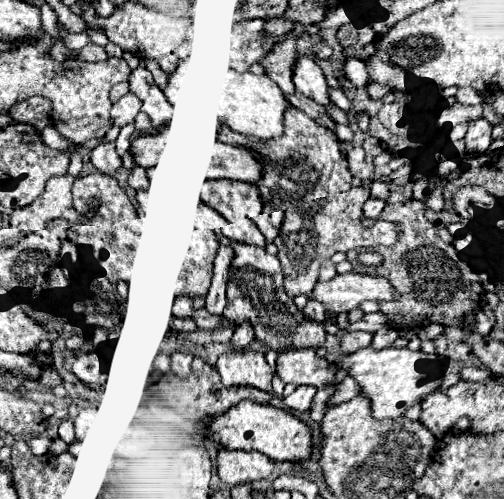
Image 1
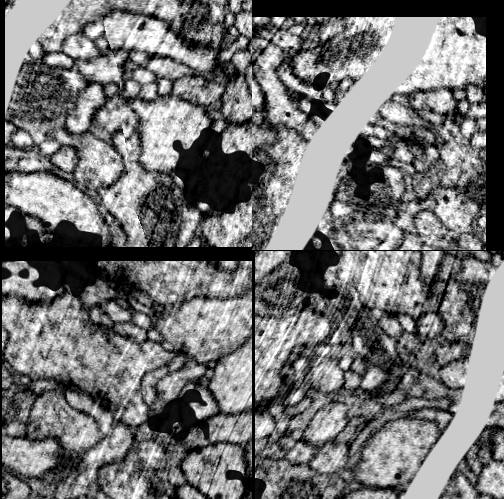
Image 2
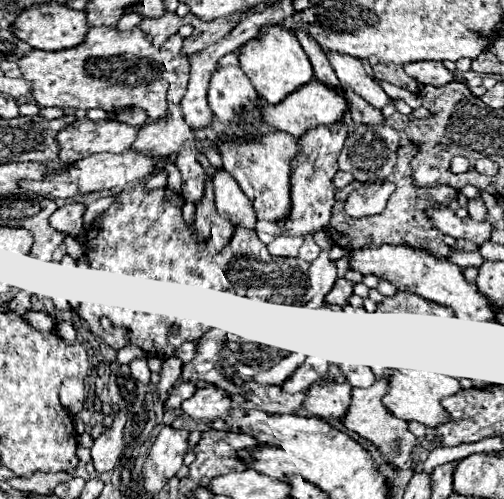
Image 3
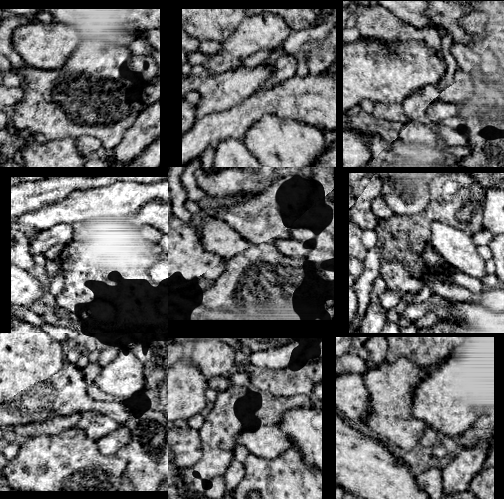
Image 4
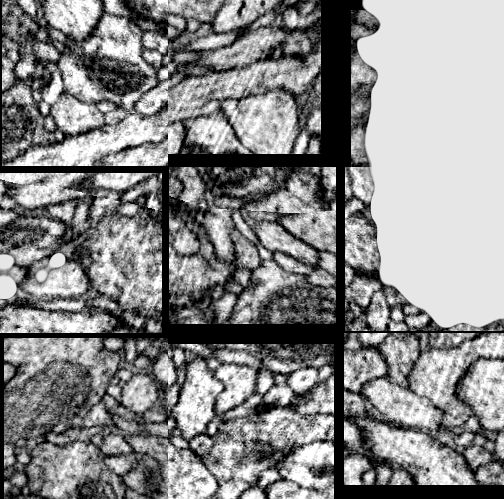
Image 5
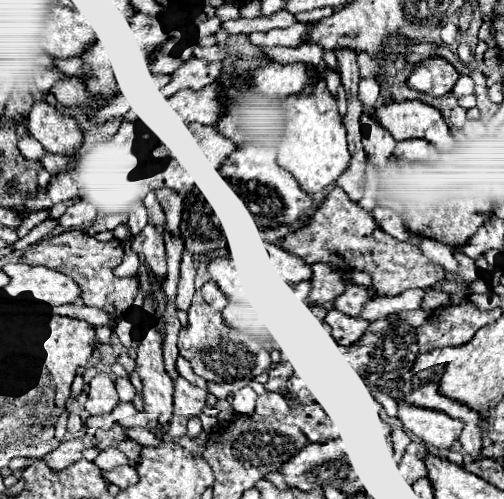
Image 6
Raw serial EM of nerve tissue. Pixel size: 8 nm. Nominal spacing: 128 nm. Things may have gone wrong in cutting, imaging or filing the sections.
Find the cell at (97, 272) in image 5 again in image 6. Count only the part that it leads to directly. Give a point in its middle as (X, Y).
(93, 264)

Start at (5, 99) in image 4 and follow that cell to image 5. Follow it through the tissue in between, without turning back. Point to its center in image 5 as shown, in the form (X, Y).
(42, 50)

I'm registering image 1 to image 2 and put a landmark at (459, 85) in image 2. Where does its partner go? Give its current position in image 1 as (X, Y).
(464, 83)

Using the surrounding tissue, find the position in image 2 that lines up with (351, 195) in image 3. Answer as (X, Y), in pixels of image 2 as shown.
(351, 230)

